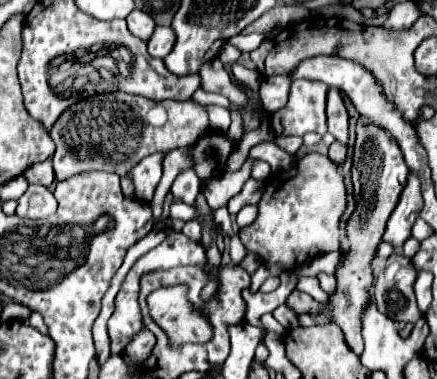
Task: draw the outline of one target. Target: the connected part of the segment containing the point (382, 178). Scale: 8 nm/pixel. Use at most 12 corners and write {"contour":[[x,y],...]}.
{"contour":[[358,122],[354,146],[356,228],[324,308],[297,289],[286,306],[328,310],[356,354],[370,300],[370,262],[410,170],[398,144]]}

